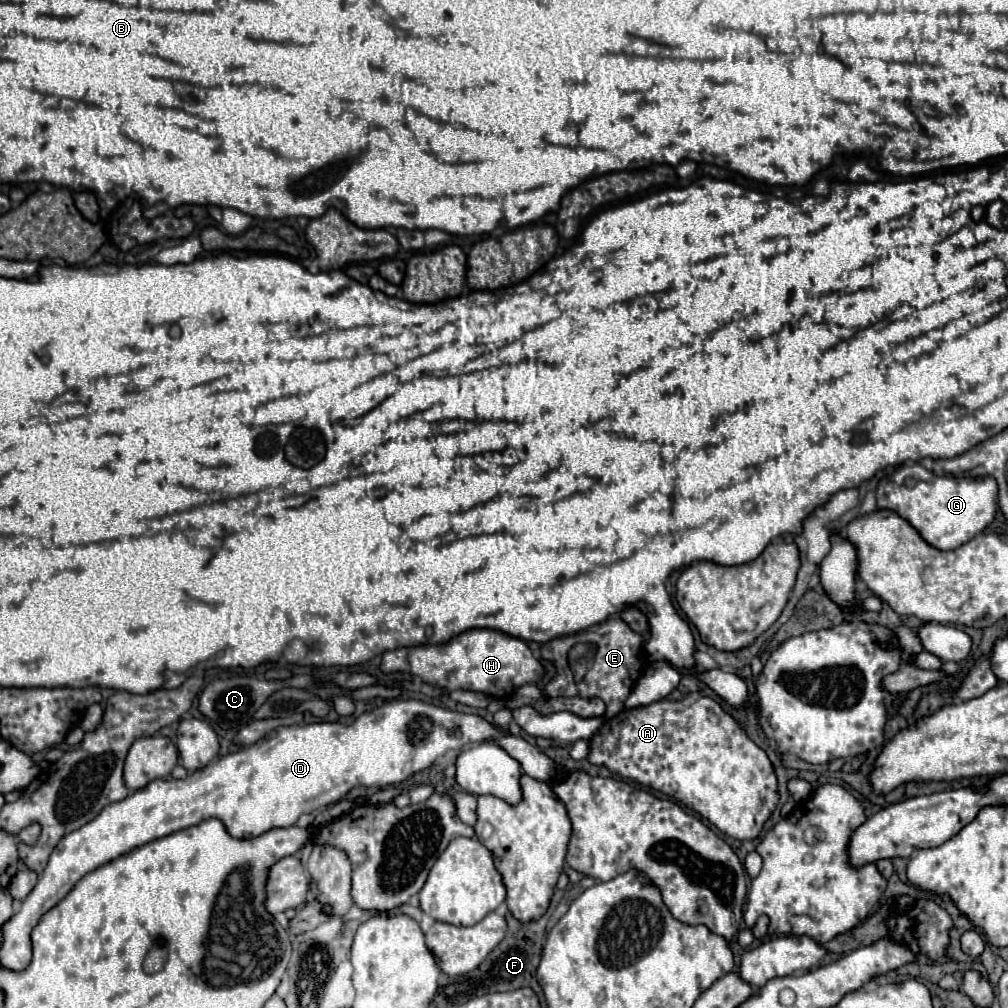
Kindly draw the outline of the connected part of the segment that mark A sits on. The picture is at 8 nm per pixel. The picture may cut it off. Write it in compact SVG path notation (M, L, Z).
M689 693L679 701L663 699L645 707L623 709L603 723L603 727L589 739L589 747L591 751L587 761L591 765L605 767L625 779L649 785L655 791L677 799L713 823L719 831L735 839L755 839L779 801L777 779L767 753L747 737L735 717L731 717L715 699L703 693Z

